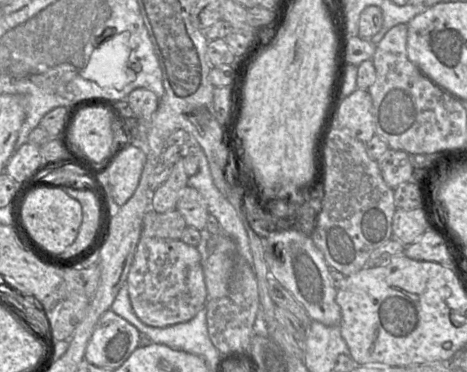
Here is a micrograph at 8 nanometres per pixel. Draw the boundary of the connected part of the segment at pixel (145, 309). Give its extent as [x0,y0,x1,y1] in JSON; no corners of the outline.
[126,208,203,327]

